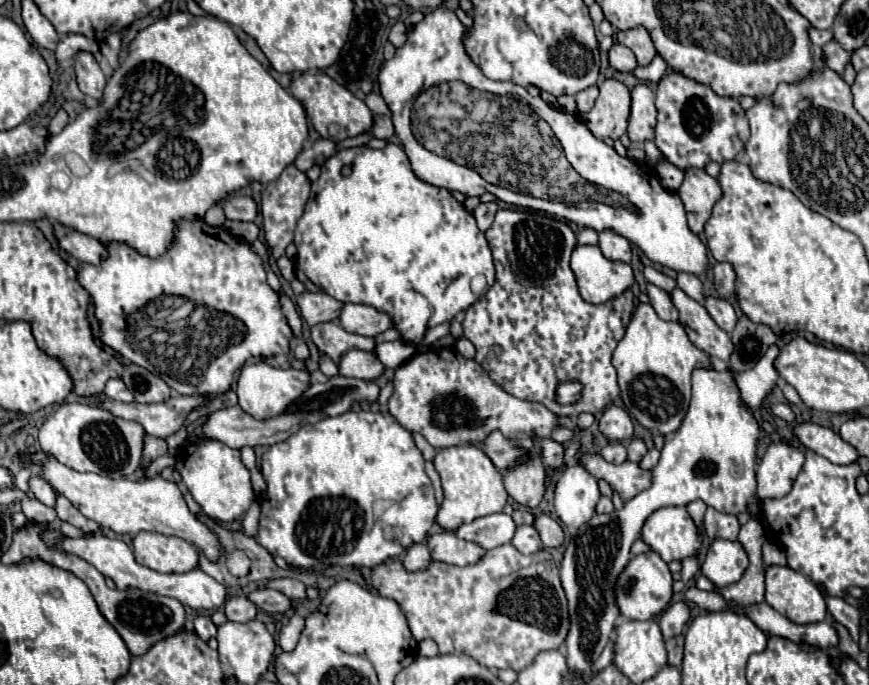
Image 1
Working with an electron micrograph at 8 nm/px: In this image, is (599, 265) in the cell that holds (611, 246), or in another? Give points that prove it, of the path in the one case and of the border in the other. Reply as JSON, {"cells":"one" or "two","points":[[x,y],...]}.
{"cells":"two","points":[[598,244],[604,257],[632,264]]}

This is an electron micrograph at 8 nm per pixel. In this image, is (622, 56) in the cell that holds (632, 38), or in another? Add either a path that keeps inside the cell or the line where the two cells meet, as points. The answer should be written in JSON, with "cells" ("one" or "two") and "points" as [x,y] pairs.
{"cells":"two","points":[[615,41],[620,43],[620,45],[624,45],[624,47],[628,47],[628,49],[631,49],[634,52],[634,55],[636,56],[639,66]]}

